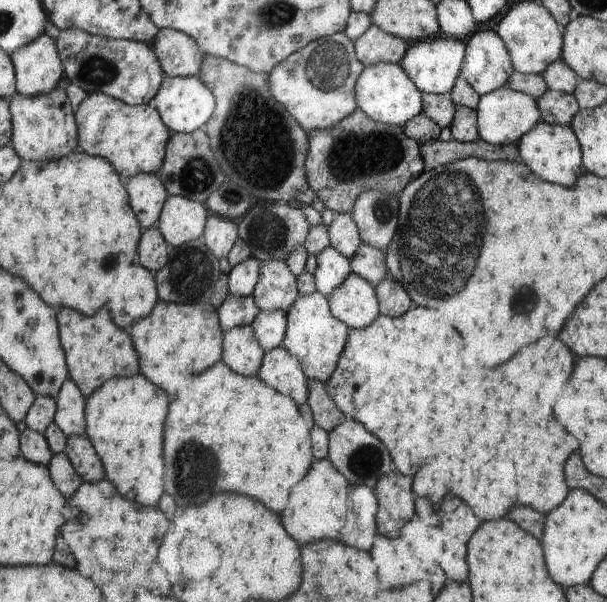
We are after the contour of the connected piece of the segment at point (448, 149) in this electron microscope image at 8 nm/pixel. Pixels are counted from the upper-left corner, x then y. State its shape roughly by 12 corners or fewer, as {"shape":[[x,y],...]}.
{"shape":[[440,139],[420,144],[425,171],[464,158],[518,161],[516,145]]}

